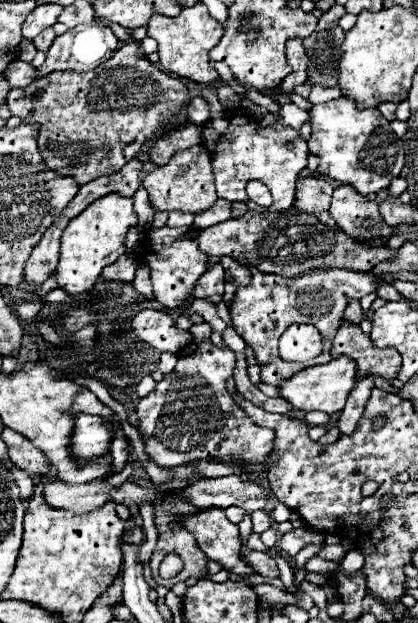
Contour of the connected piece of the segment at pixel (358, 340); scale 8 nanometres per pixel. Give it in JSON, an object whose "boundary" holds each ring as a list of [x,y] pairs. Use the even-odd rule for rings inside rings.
{"boundary":[[[341,324],[331,356],[347,356],[357,364],[357,378],[363,376],[381,376],[387,382],[395,380],[401,370],[401,356],[395,348],[377,350],[371,344],[371,338],[361,332],[357,324]]]}

